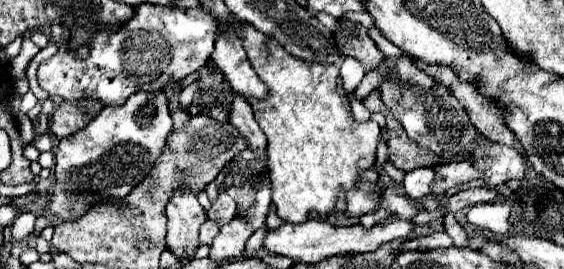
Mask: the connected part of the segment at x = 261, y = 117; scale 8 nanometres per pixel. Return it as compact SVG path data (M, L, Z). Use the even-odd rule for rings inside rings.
M242 23L242 45L254 71L270 91L264 101L248 101L260 129L268 137L268 171L278 217L300 225L300 221L312 219L310 213L318 213L322 219L332 215L360 219L362 215L376 213L384 185L376 181L372 191L364 193L358 183L364 181L364 171L376 163L380 125L370 119L364 123L352 119L338 67L300 61L278 41L268 39L248 23ZM340 191L346 193L344 211L336 209Z

